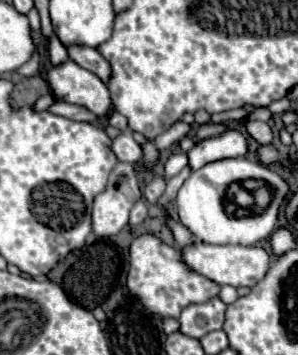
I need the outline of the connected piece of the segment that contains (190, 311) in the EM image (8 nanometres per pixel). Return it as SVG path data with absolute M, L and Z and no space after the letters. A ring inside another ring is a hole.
M218 297L200 305L190 305L182 311L178 319L180 333L194 337L194 339L202 339L206 333L222 329L224 311L226 311L226 305Z

